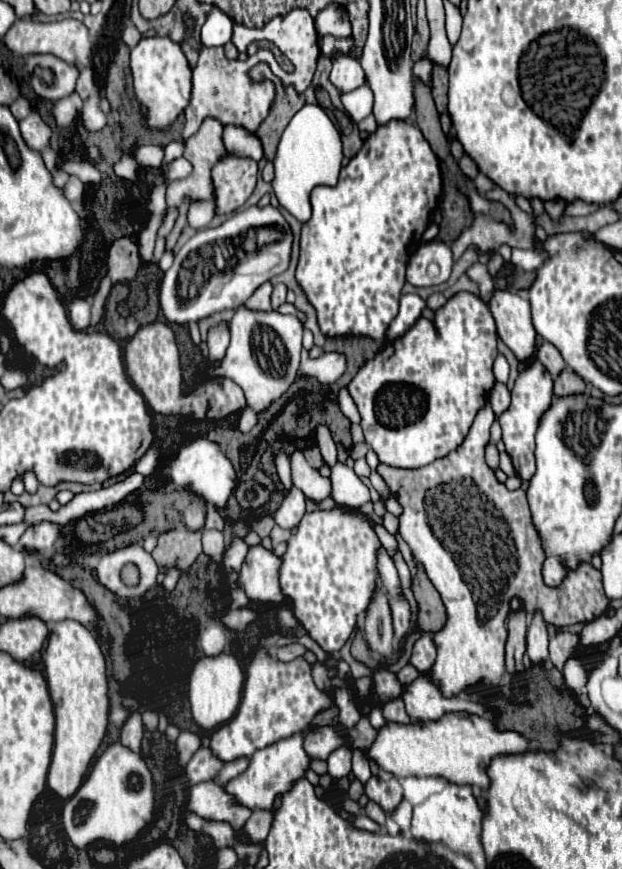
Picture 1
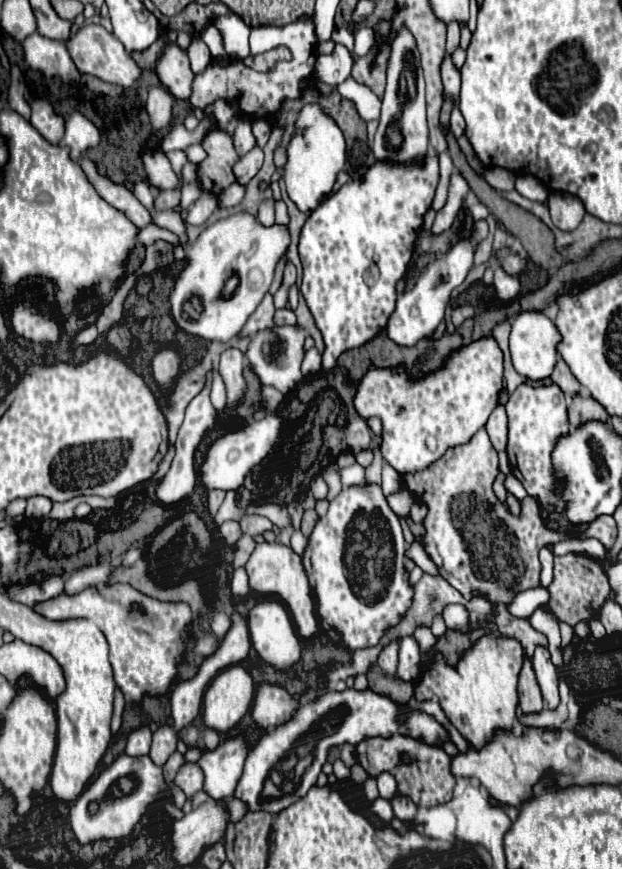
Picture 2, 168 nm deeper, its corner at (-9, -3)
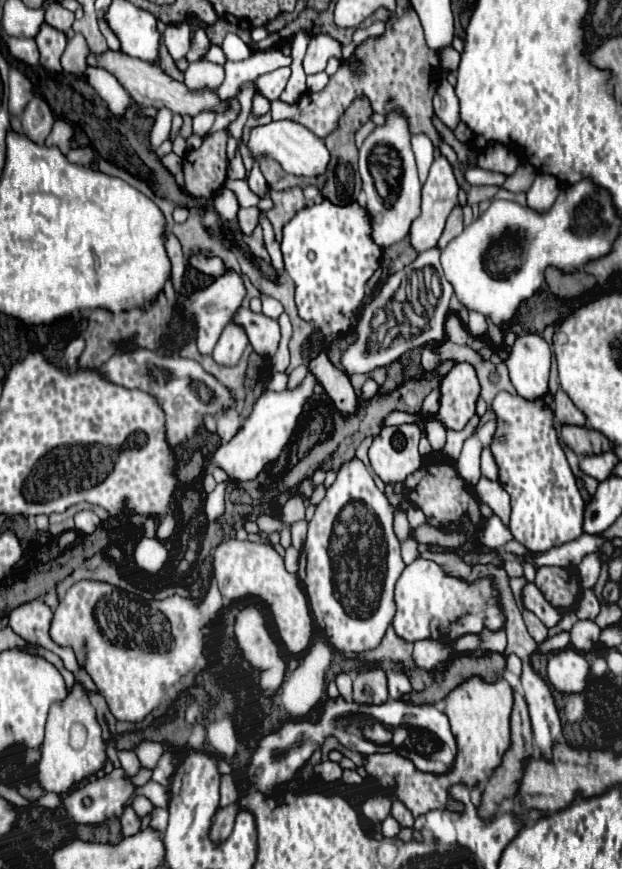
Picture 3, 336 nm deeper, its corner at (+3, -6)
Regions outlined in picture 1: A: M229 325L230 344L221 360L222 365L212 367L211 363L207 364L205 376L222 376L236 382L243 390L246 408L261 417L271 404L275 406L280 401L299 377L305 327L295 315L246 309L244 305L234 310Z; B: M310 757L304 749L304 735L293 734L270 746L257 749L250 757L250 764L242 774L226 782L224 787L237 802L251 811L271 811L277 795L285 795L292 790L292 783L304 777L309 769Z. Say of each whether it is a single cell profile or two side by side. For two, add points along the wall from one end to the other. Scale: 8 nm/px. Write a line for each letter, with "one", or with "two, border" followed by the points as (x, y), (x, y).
A: one
B: one

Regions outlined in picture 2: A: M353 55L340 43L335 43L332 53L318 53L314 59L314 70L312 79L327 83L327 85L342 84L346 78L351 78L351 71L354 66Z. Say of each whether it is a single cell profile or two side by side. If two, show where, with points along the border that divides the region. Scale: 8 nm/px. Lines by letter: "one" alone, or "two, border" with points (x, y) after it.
A: one

